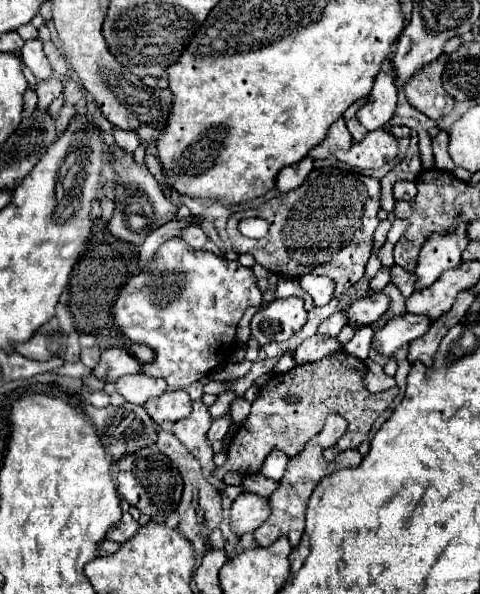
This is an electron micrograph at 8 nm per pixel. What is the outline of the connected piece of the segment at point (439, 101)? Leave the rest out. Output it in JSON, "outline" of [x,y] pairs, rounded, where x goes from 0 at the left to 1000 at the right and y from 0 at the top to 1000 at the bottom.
{"outline":[[[921,91],[842,145],[846,168],[904,205],[913,205],[921,195],[933,195],[946,185],[946,165],[929,158],[917,135],[921,118],[929,111],[929,98],[933,94]]]}

